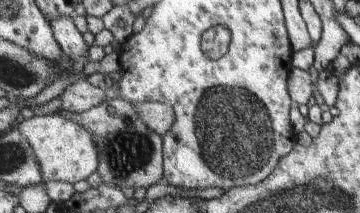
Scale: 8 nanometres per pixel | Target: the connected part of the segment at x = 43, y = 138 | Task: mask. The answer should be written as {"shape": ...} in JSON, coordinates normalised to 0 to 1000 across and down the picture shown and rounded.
{"shape":[[[172,535],[114,540],[89,549],[58,568],[50,582],[50,610],[58,615],[64,638],[81,657],[81,671],[94,700],[103,732],[119,854],[167,850],[175,859],[211,864],[217,845],[247,845],[247,836],[275,793],[278,737],[275,704],[267,685],[267,653],[247,606],[233,601],[231,587],[217,582],[211,568],[181,549]]]}

